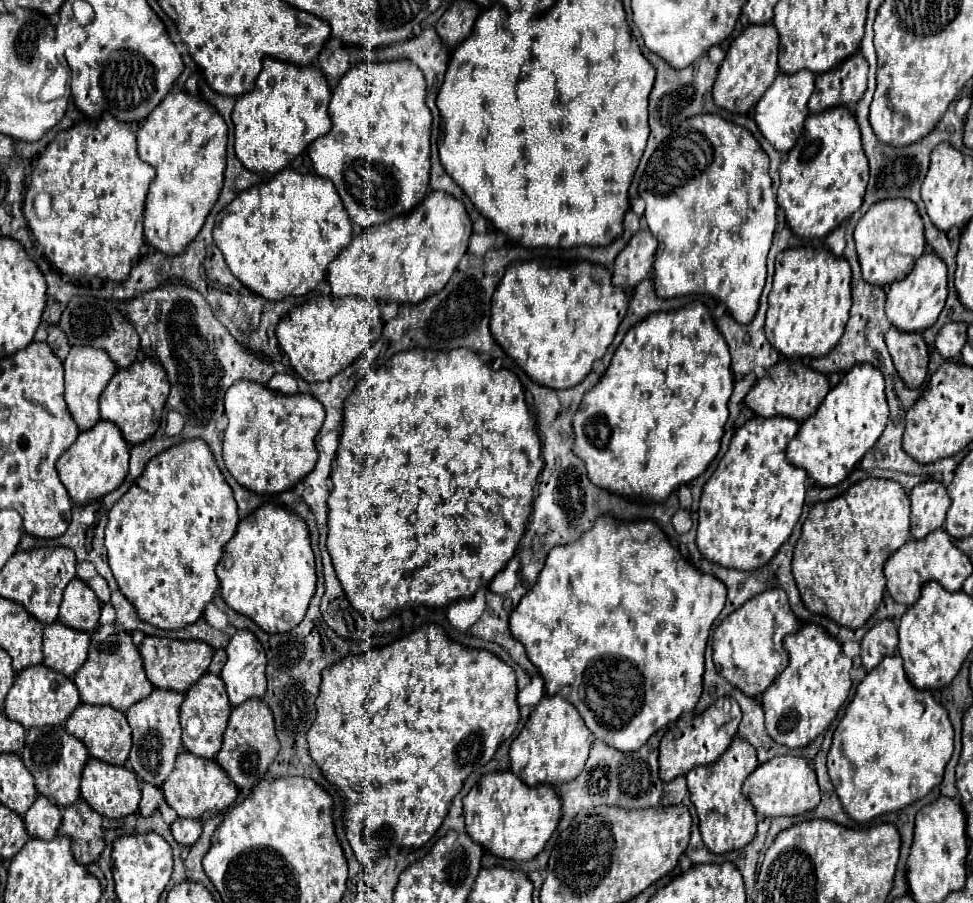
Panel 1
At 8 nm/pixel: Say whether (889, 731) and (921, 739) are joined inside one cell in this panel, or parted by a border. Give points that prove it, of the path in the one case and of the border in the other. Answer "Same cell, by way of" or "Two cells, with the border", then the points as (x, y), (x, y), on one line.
Same cell, by way of (905, 750)

